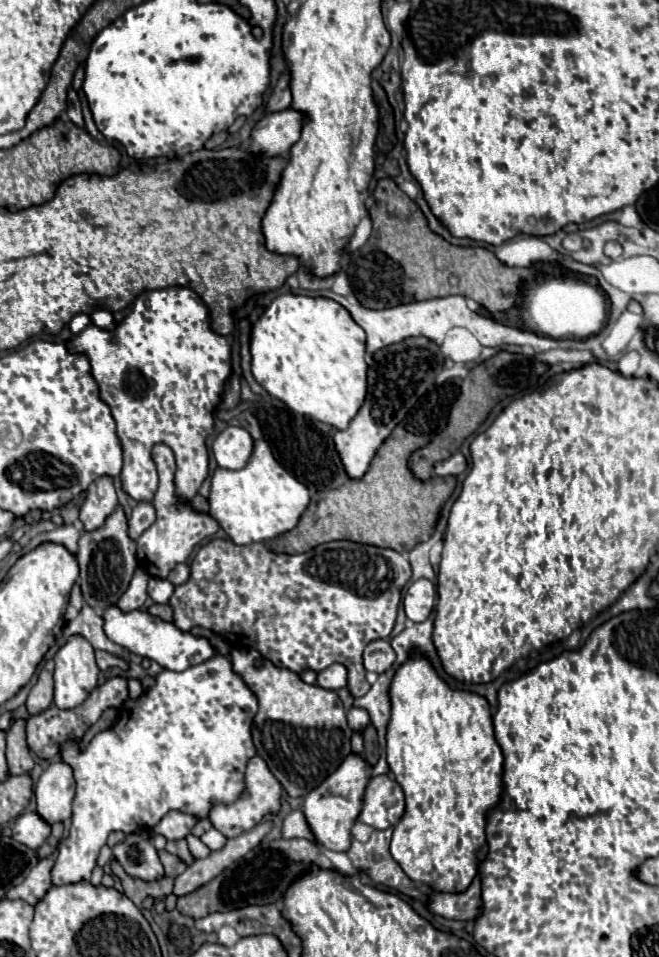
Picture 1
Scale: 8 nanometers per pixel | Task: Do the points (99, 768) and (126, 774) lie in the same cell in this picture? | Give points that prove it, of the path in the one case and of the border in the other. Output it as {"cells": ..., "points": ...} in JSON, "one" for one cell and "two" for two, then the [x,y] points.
{"cells":"one","points":[[110,779]]}

